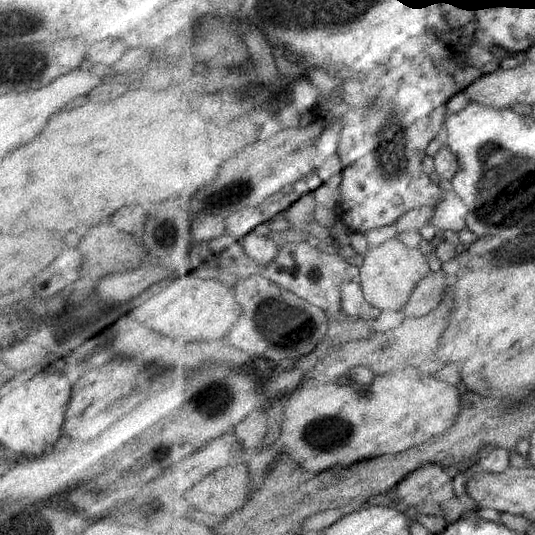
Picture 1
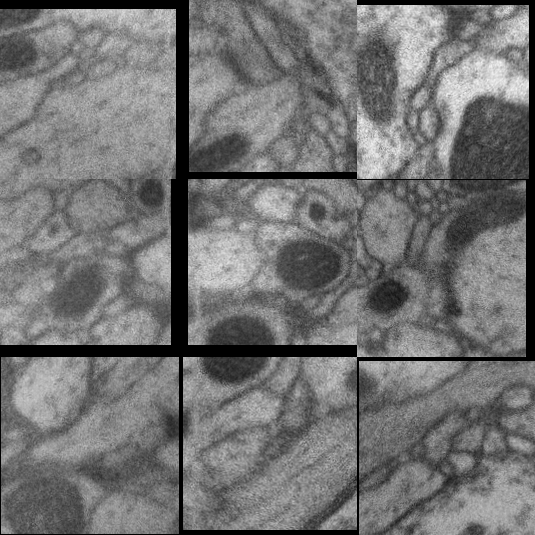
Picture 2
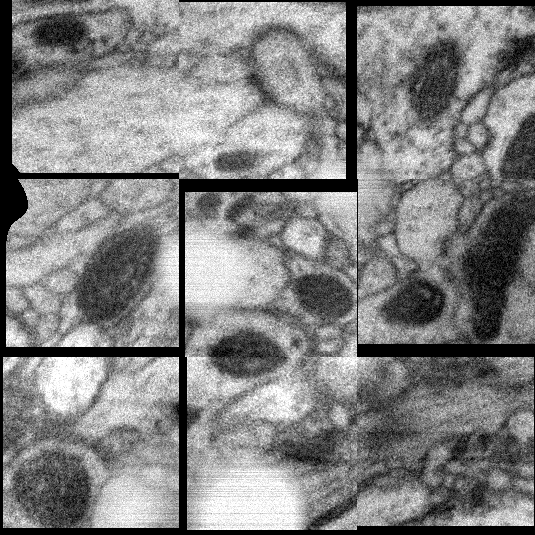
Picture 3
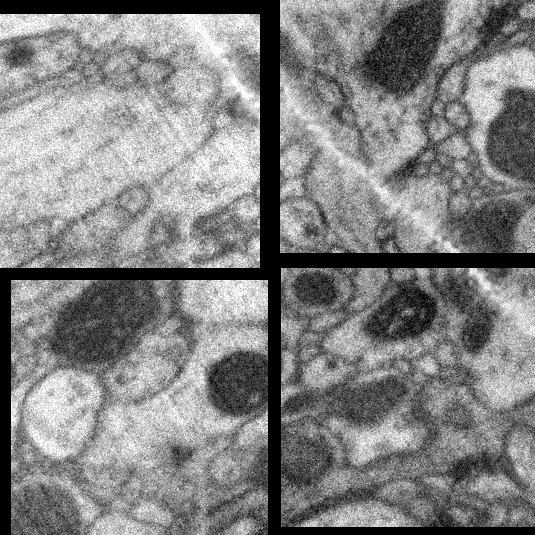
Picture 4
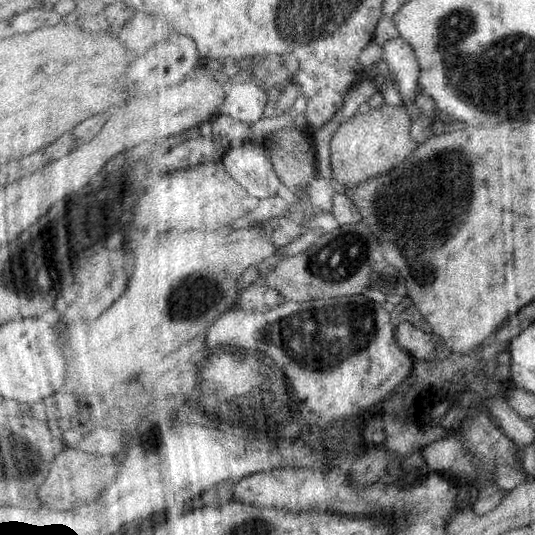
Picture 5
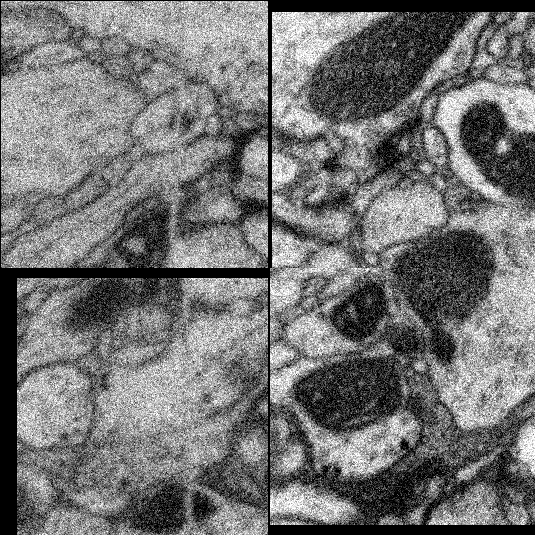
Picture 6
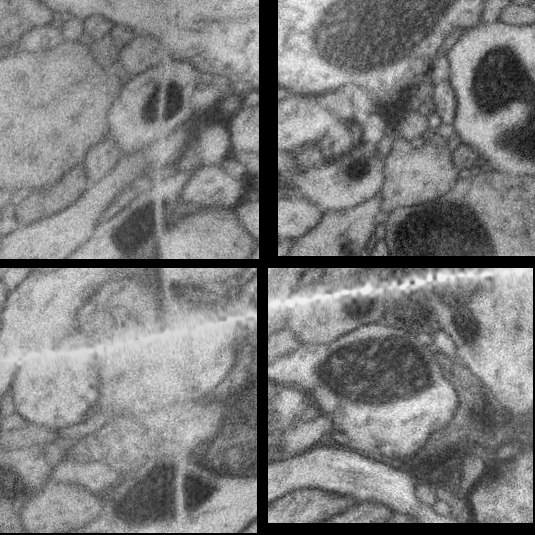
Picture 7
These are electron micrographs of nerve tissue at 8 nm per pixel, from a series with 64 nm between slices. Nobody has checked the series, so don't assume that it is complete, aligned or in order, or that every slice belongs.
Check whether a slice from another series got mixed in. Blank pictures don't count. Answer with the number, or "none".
none

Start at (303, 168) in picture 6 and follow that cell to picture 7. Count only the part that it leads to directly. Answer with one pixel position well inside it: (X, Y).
(283, 126)

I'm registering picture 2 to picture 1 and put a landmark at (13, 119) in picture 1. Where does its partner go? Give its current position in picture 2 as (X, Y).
(10, 106)

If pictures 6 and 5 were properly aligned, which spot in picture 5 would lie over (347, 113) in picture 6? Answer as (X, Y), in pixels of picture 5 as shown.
(305, 35)

